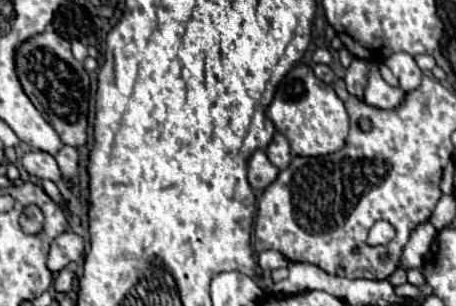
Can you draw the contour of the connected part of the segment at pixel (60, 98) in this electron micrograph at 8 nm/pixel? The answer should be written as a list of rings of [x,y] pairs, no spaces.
[[[52,28],[24,40],[16,48],[16,74],[32,104],[54,126],[64,144],[80,148],[88,142],[88,102],[90,102],[90,76],[82,62],[72,56],[70,42],[60,38]]]

